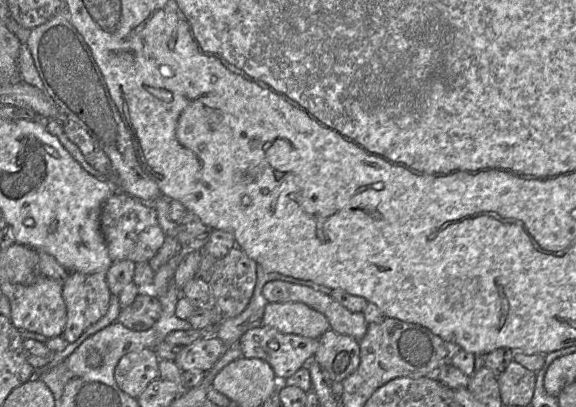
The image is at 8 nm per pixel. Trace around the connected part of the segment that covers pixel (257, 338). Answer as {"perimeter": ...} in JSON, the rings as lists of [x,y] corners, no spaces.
{"perimeter":[[[262,325],[245,332],[239,344],[242,357],[262,359],[271,366],[277,379],[287,379],[314,356],[319,342]]]}

